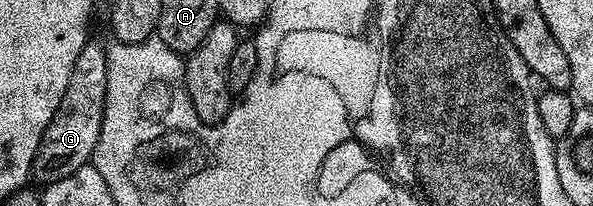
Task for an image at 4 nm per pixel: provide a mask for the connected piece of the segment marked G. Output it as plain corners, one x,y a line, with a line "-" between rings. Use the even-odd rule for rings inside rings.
89,42
82,46
82,54
78,54
74,70
70,70
66,94
62,94
62,102
58,102
58,110
54,118
50,118
50,126
46,126
44,136
40,139
40,145
34,154
31,179
37,180
37,185
47,186
58,182
91,161
102,126
106,98
105,51
103,43
100,45

